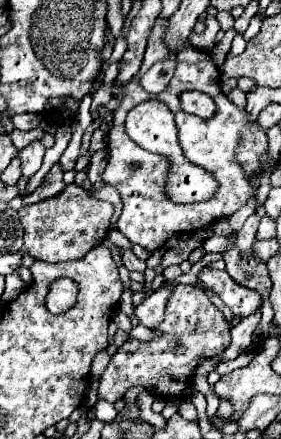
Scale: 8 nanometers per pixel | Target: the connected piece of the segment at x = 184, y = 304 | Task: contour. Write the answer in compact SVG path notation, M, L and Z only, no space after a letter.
M178 284L168 299L164 321L158 327L164 337L156 341L138 341L128 339L116 355L110 359L110 365L100 377L98 397L106 399L110 403L124 397L124 391L128 387L140 385L146 391L154 395L166 395L166 397L180 397L190 391L188 377L196 369L198 357L218 357L226 351L230 345L230 327L218 311L206 291L196 285Z

